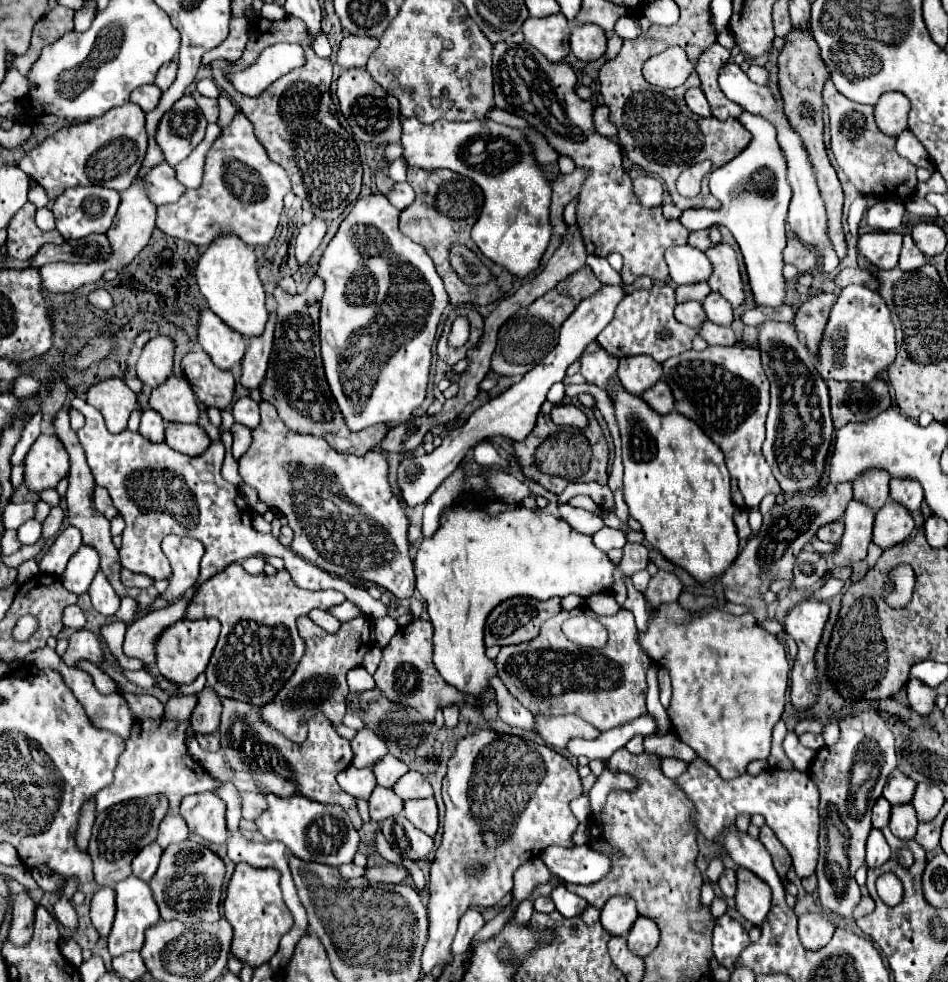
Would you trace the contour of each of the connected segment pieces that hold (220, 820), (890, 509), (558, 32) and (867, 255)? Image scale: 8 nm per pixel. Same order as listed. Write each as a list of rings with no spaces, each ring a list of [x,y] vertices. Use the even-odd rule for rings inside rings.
[[[201,792],[183,798],[181,816],[187,822],[189,832],[201,836],[211,844],[225,844],[225,804],[215,792]]]
[[[887,502],[875,516],[875,528],[873,528],[873,542],[887,550],[895,544],[901,544],[909,538],[913,532],[913,516],[907,508],[903,508],[897,502]]]
[[[559,12],[545,18],[529,18],[523,24],[525,42],[545,54],[551,62],[561,62],[569,54],[569,22]]]
[[[869,232],[859,236],[857,252],[879,270],[897,266],[901,250],[901,234],[897,232]]]

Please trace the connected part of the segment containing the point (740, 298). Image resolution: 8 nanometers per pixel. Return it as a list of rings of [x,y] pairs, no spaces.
[[[721,242],[707,250],[707,258],[713,264],[713,274],[709,278],[711,292],[721,294],[725,300],[731,302],[733,308],[739,308],[745,302],[745,292],[735,250],[729,244]]]

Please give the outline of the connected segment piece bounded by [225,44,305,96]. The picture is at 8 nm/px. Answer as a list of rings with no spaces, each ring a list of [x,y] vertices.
[[[277,44],[265,48],[259,58],[245,70],[225,72],[225,78],[233,84],[237,92],[247,96],[259,96],[271,82],[301,66],[303,62],[305,56],[299,44]]]

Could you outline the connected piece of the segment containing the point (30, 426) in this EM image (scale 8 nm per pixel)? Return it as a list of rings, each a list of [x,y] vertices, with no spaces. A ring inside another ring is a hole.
[[[39,412],[27,420],[27,424],[25,424],[25,428],[23,428],[23,432],[21,432],[21,440],[17,442],[17,446],[15,446],[15,450],[13,450],[11,466],[21,464],[21,462],[25,460],[29,448],[33,446],[33,442],[35,442],[35,440],[39,438],[39,434],[41,434],[39,424],[41,424],[41,414],[39,414]]]

